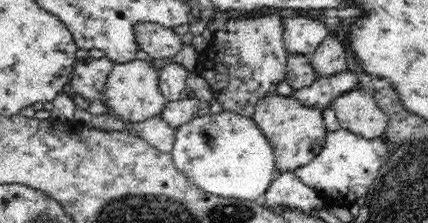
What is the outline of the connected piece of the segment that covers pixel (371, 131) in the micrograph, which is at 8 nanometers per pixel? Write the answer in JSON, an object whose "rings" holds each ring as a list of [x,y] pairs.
{"rings":[[[354,88],[334,98],[328,107],[334,110],[342,129],[370,140],[384,136],[388,115],[378,107],[373,92]]]}

